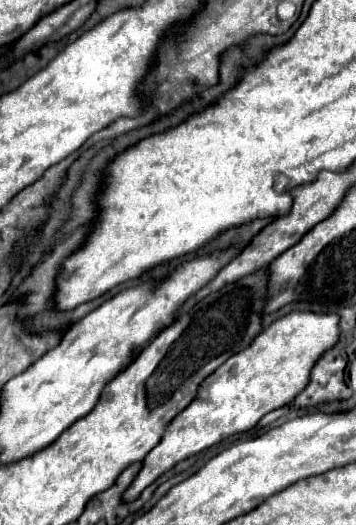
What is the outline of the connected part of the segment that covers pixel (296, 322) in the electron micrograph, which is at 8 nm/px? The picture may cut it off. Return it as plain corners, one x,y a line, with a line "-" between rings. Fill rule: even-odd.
294,311
276,319
264,329
240,355
232,355
224,367
218,367
200,385
200,395
180,411
178,419
168,423
164,439
144,457
142,469
124,491
124,503
138,499
138,495
156,481
162,473
170,471
178,461
184,461
222,439
252,429
266,413
290,403
310,379
310,371
318,357
334,347
340,337
338,315
318,315
310,311

